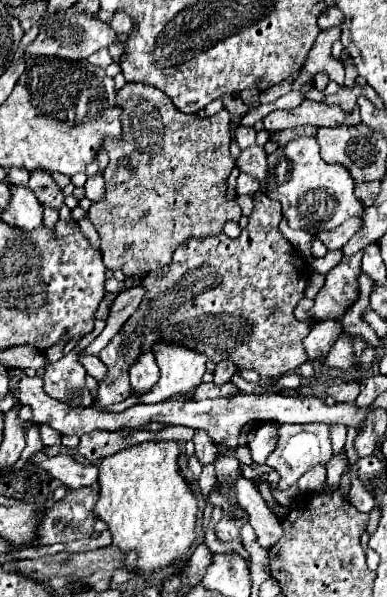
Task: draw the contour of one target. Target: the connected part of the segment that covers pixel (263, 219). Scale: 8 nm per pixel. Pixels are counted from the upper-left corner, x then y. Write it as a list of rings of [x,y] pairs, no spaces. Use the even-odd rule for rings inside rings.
[[[264,192],[254,194],[254,210],[250,214],[248,226],[242,230],[240,238],[232,240],[226,234],[186,240],[174,254],[172,262],[158,272],[144,276],[142,286],[146,296],[140,308],[128,318],[120,332],[108,342],[108,346],[98,354],[98,358],[108,368],[106,378],[98,388],[98,406],[106,408],[126,400],[132,394],[128,382],[130,364],[144,350],[152,350],[156,340],[174,340],[186,344],[188,348],[204,352],[216,364],[222,360],[234,360],[240,370],[256,370],[262,378],[280,378],[288,372],[294,372],[308,360],[308,354],[302,346],[302,340],[308,336],[310,326],[294,318],[296,304],[304,298],[306,280],[308,280],[308,262],[294,250],[294,246],[278,230],[282,220],[280,204],[268,198]]]

